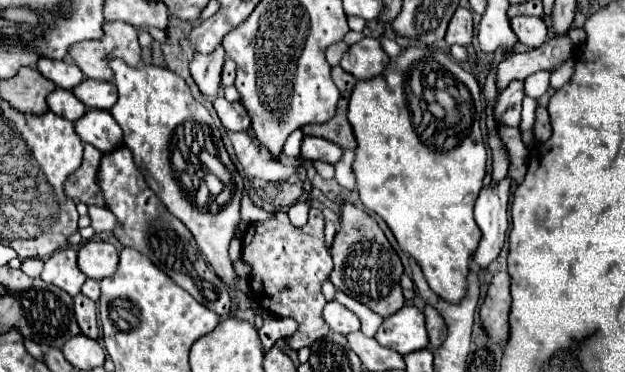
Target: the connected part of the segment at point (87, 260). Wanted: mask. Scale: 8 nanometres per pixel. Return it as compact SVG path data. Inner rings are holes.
M88 241L78 251L78 267L90 279L106 279L116 273L118 251L106 241Z

